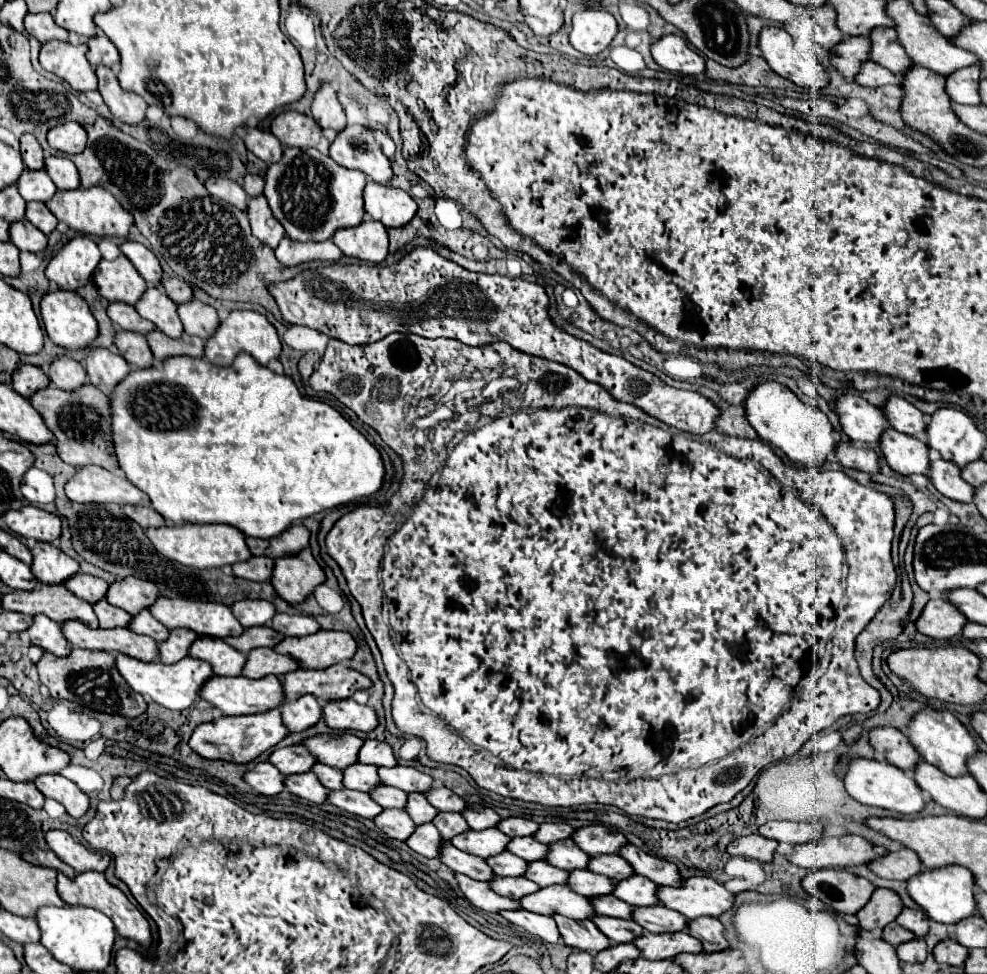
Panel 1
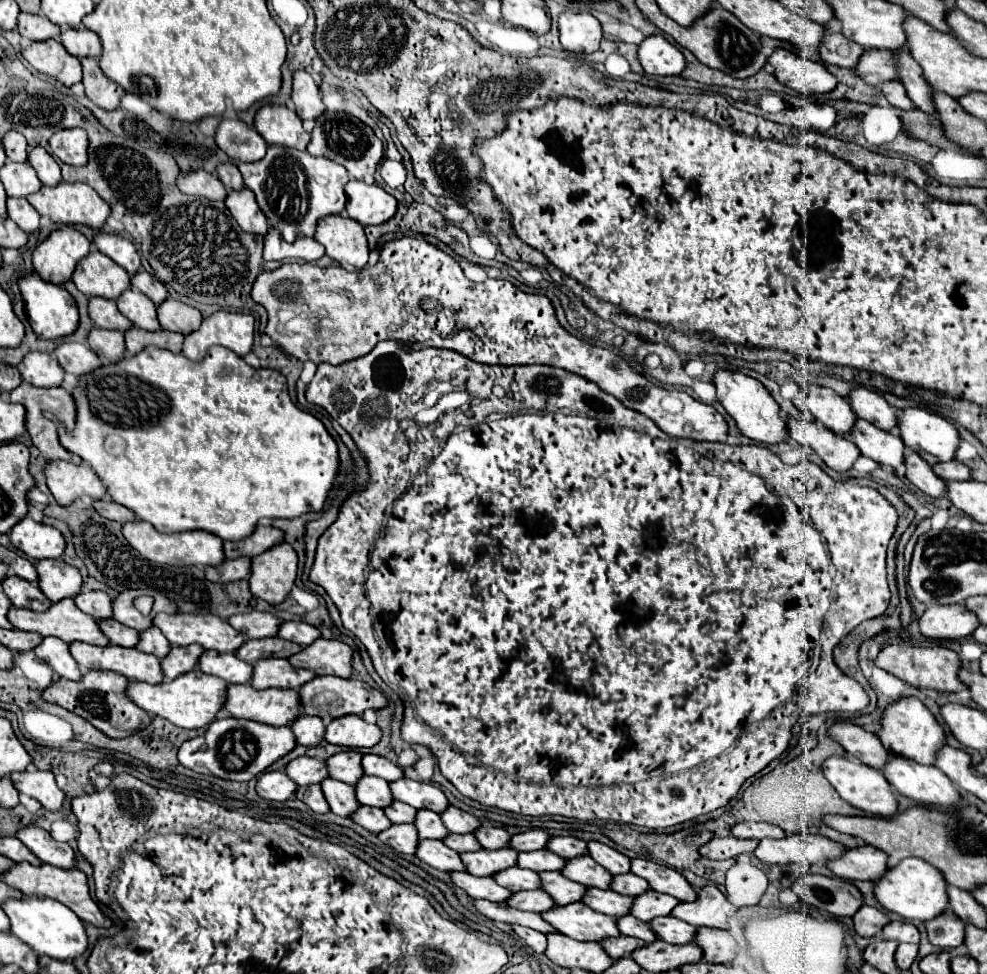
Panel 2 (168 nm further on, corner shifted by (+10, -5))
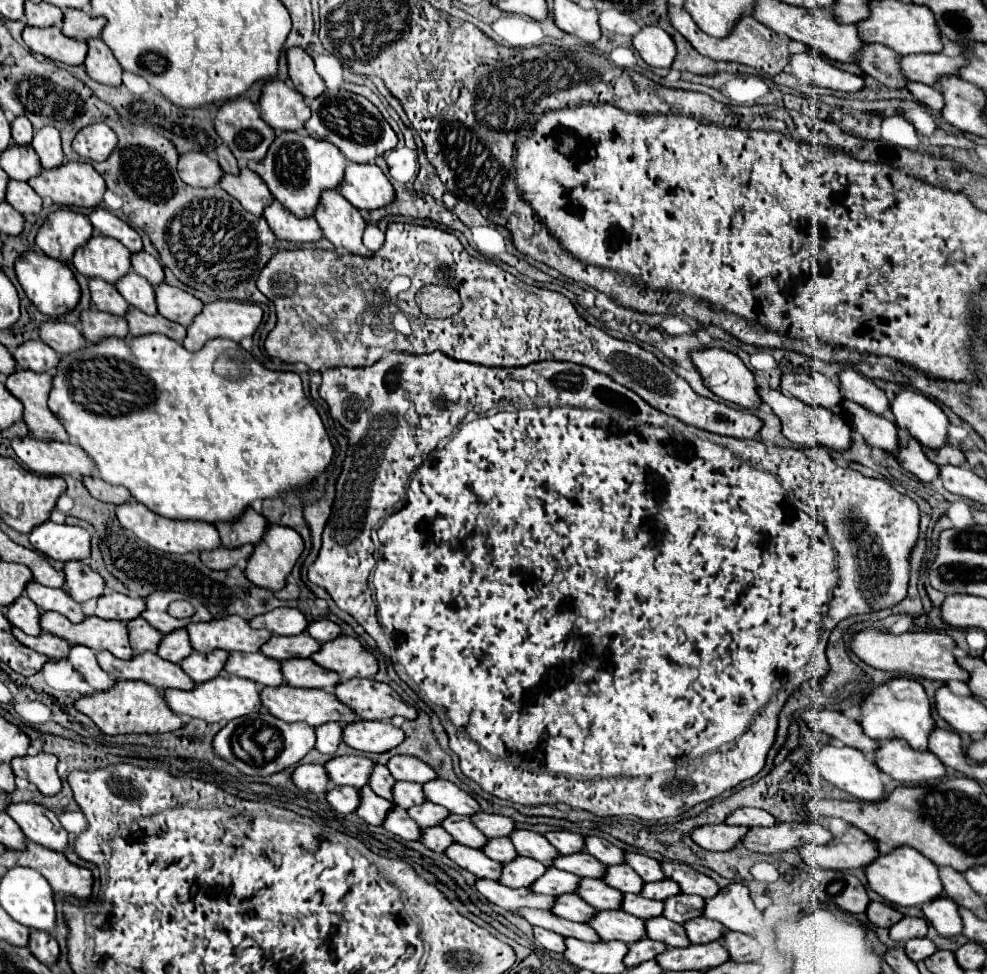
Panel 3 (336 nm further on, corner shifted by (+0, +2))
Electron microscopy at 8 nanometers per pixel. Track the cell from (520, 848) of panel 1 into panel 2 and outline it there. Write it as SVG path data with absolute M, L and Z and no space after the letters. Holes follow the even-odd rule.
M531 851L531 853L519 853L519 867L531 869L531 871L563 871L567 859L555 855L553 851Z

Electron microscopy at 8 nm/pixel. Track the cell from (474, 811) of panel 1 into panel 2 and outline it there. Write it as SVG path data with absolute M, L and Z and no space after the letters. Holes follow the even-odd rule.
M481 827L479 831L475 831L475 837L485 849L493 849L493 851L509 847L511 841L511 835L503 827Z

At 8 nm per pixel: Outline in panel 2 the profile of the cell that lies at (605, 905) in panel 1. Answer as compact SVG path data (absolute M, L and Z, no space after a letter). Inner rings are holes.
M625 915L625 917L617 919L617 925L619 925L619 931L623 931L623 935L635 937L635 939L643 939L647 943L657 941L657 935L651 933L649 923L643 923L643 921L635 919L633 915Z

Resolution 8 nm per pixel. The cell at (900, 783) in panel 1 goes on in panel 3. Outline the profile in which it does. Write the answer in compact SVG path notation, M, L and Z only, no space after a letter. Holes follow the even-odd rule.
M821 746L819 752L811 758L813 766L819 770L819 774L829 780L831 784L835 784L837 788L849 792L851 796L865 800L865 802L877 802L885 798L885 786L881 782L881 770L877 768L875 762L871 762L863 752L859 752L857 748L849 748L849 746Z

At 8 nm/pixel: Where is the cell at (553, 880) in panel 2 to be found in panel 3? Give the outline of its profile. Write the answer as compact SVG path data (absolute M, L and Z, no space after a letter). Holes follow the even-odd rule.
M581 878L577 886L577 896L581 896L595 910L615 910L621 906L621 892L609 888L599 878Z

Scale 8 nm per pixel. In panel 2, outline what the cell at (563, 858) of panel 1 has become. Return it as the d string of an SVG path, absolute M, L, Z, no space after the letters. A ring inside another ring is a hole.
M575 857L569 859L565 869L561 871L567 879L577 881L585 887L599 887L599 889L611 889L611 879L613 875L599 867L599 863L595 863L591 857Z

